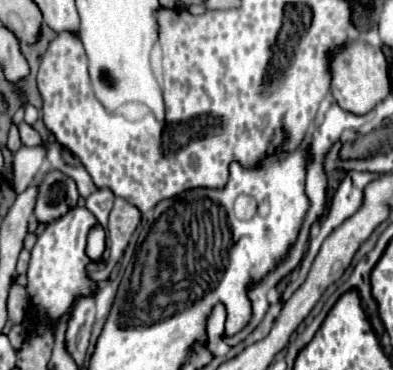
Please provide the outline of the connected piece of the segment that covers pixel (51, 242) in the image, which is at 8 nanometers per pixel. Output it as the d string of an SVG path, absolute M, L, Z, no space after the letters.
M75 206L65 216L51 222L37 238L27 270L27 290L31 294L31 304L39 310L33 318L41 324L57 324L59 316L71 310L71 302L77 294L91 296L97 292L97 286L85 276L85 266L89 264L85 256L85 236L93 224L97 224L95 216L85 206Z

